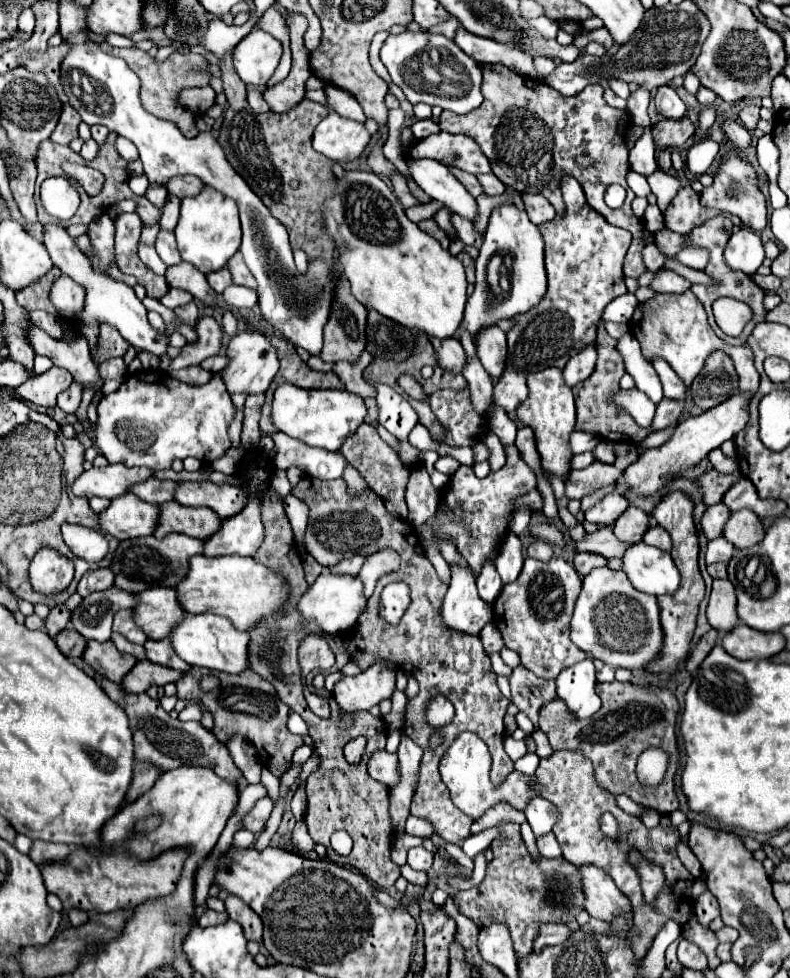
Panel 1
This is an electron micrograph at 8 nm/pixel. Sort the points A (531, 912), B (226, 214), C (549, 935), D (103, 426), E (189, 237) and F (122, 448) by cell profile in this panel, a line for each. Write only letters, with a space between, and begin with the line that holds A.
A
B E
C
D F

